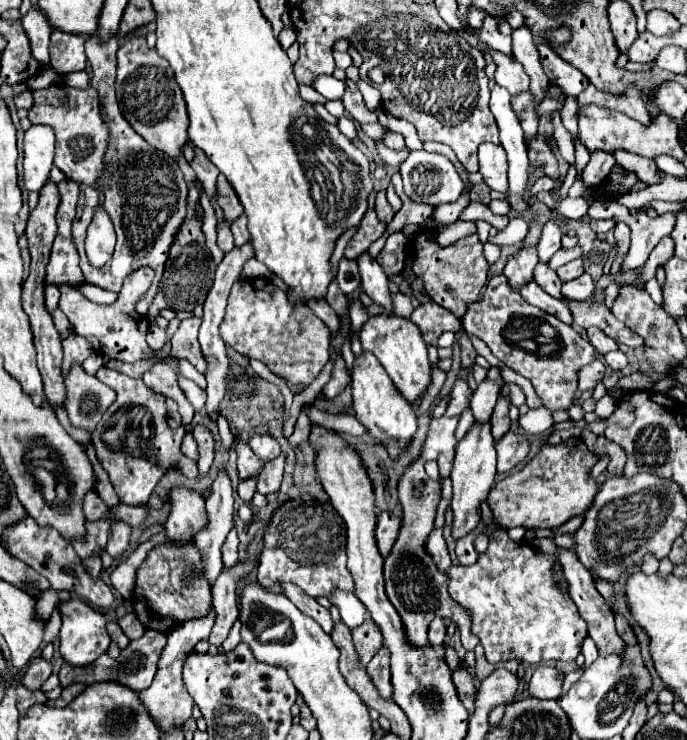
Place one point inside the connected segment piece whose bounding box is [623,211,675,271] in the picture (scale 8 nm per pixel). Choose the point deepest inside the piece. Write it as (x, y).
(646, 232)

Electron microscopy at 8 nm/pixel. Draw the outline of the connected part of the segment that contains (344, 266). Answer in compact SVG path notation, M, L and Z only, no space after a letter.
M345 257L339 261L337 283L339 283L339 287L341 287L341 291L343 291L345 295L349 295L351 291L355 291L355 289L359 287L361 279L359 279L359 267L357 267L355 261L345 259Z

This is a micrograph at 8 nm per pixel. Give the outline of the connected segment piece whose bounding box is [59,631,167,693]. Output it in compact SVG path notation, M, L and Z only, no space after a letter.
M147 631L141 639L135 639L125 649L121 649L121 655L117 659L111 659L105 653L99 659L95 659L95 663L89 663L87 667L71 667L69 663L63 663L61 671L59 671L59 681L61 681L63 687L69 687L71 683L93 685L93 683L103 683L103 681L115 681L115 683L121 683L121 685L129 687L131 691L139 693L139 691L143 691L151 685L151 681L155 677L155 671L157 671L157 661L161 657L161 651L163 651L165 643L167 643L167 639L165 639L163 633Z

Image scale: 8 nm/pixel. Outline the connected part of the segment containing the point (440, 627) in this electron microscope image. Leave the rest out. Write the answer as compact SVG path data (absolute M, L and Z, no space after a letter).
M435 617L429 625L429 645L437 647L445 643L445 621L441 617Z

